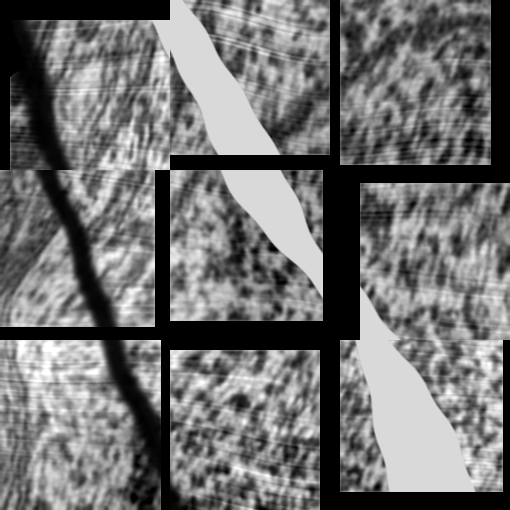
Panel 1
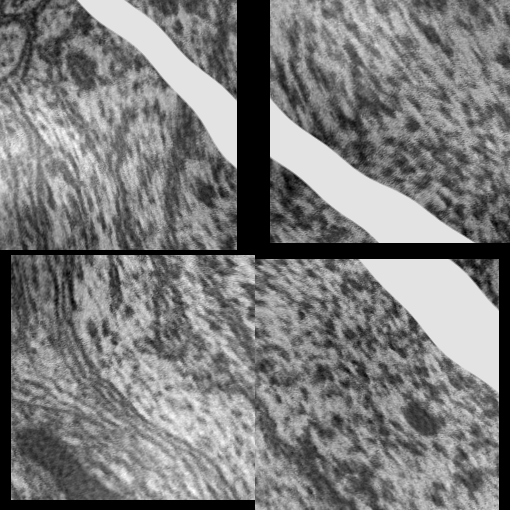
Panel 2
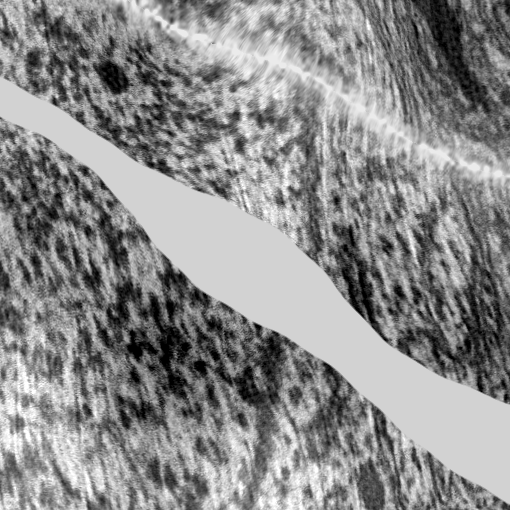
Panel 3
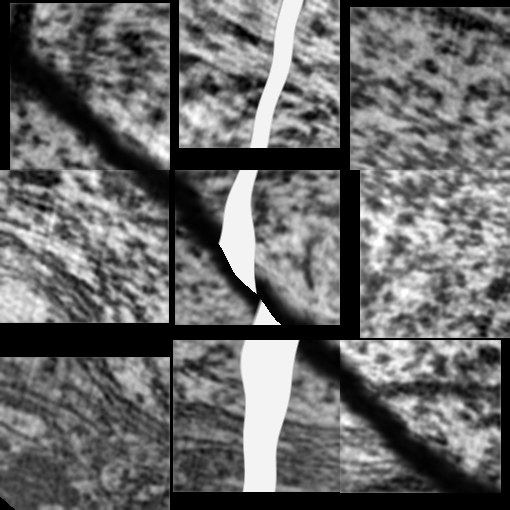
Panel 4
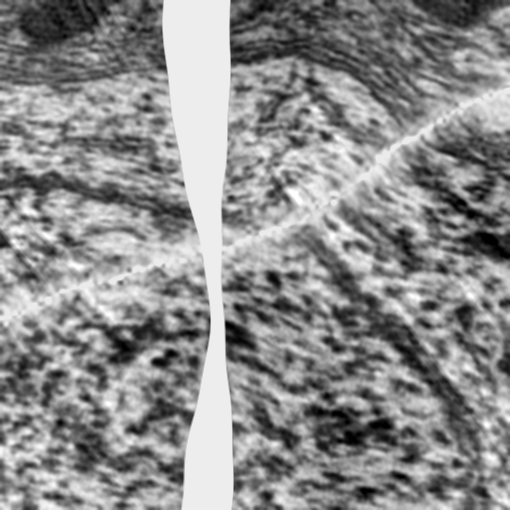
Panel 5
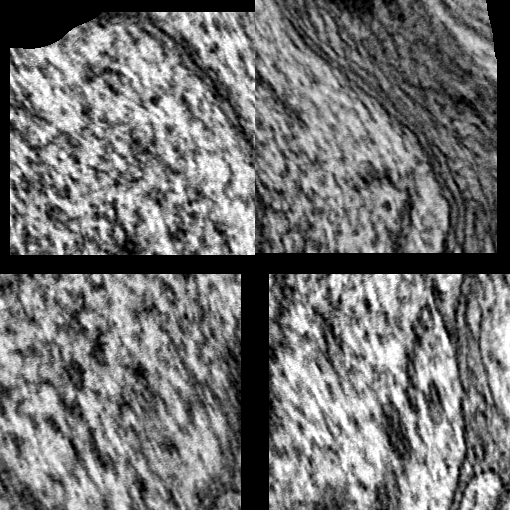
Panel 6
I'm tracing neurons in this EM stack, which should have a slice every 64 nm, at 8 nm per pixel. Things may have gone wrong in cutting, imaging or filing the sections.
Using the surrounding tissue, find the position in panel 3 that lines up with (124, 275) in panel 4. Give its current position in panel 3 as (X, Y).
(416, 295)

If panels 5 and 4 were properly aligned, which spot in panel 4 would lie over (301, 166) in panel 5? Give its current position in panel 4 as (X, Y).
(195, 289)

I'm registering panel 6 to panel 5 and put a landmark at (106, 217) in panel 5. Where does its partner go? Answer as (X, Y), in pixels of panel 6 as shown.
(233, 151)

